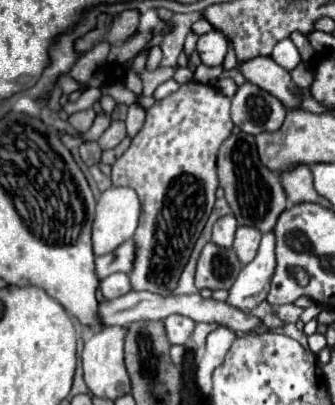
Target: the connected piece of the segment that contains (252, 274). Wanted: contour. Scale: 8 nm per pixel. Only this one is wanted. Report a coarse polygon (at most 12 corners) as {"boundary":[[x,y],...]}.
{"boundary":[[272,231],[228,291],[230,307],[252,311],[266,299],[276,267]]}

